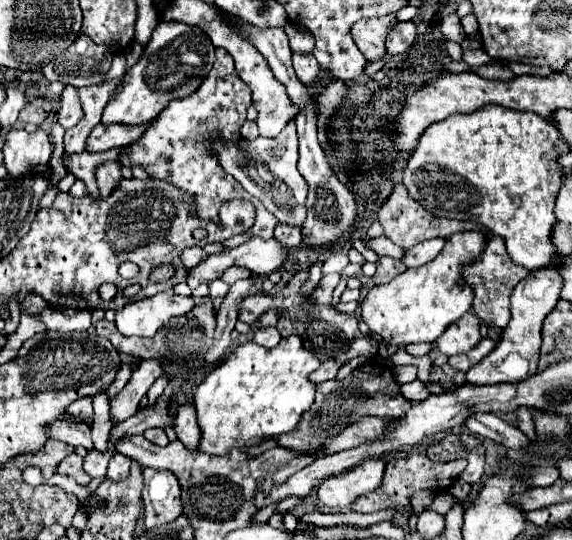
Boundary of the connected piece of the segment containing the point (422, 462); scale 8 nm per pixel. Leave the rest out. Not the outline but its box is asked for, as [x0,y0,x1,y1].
[351,453,467,513]

